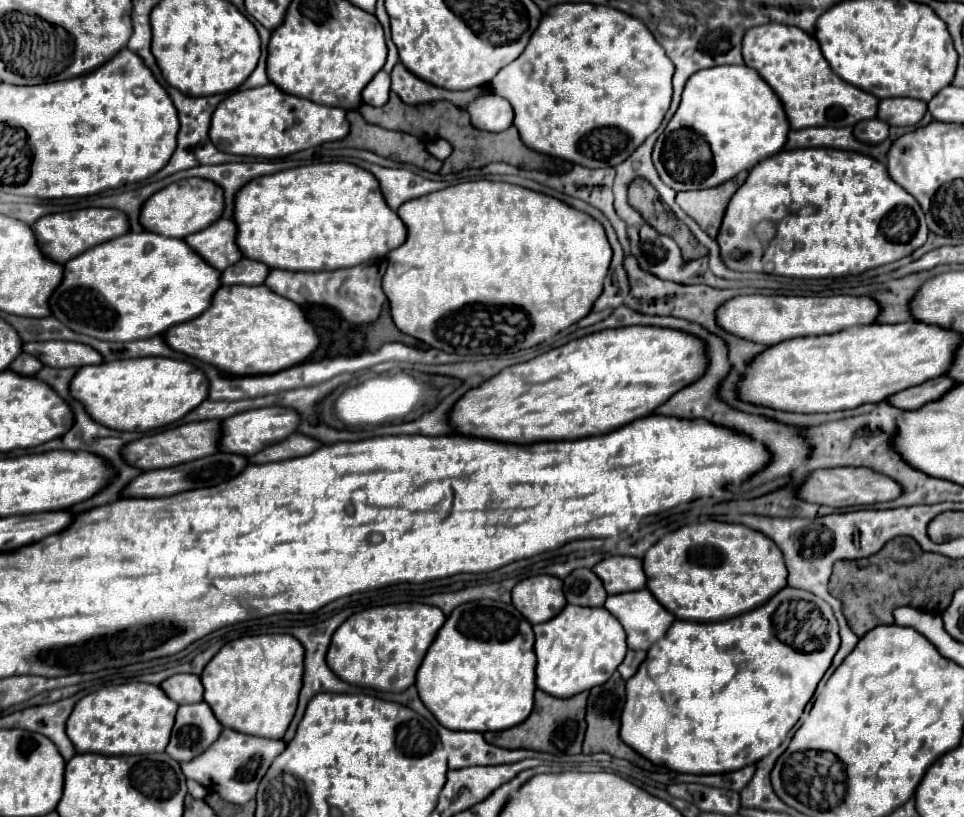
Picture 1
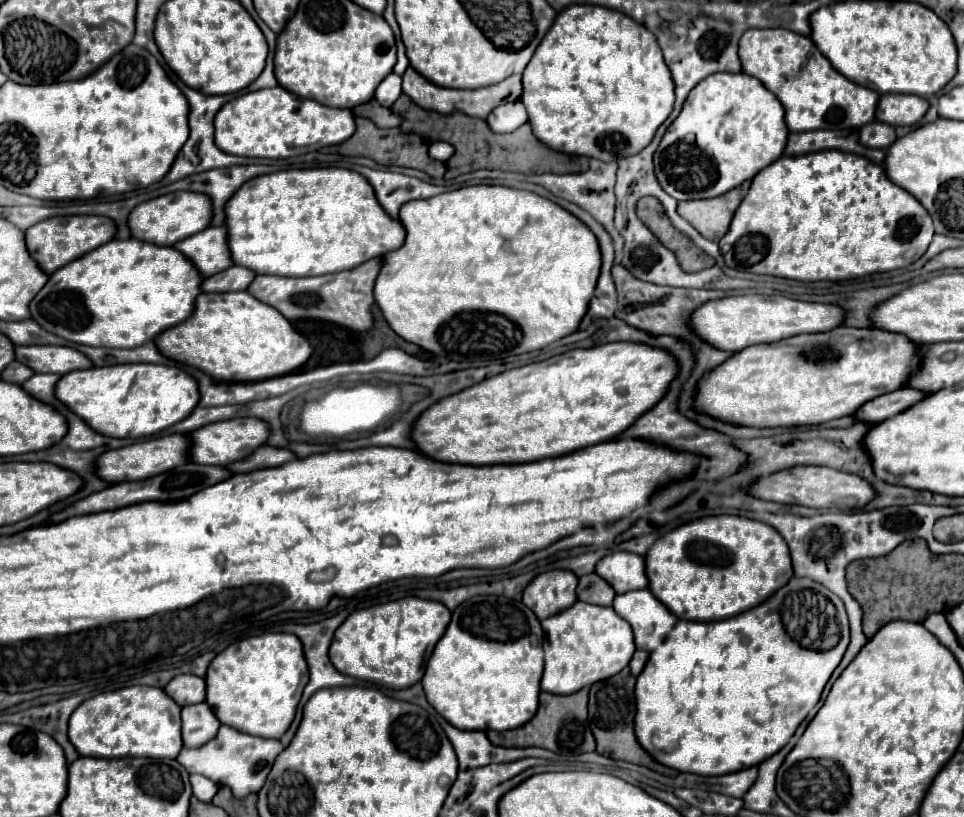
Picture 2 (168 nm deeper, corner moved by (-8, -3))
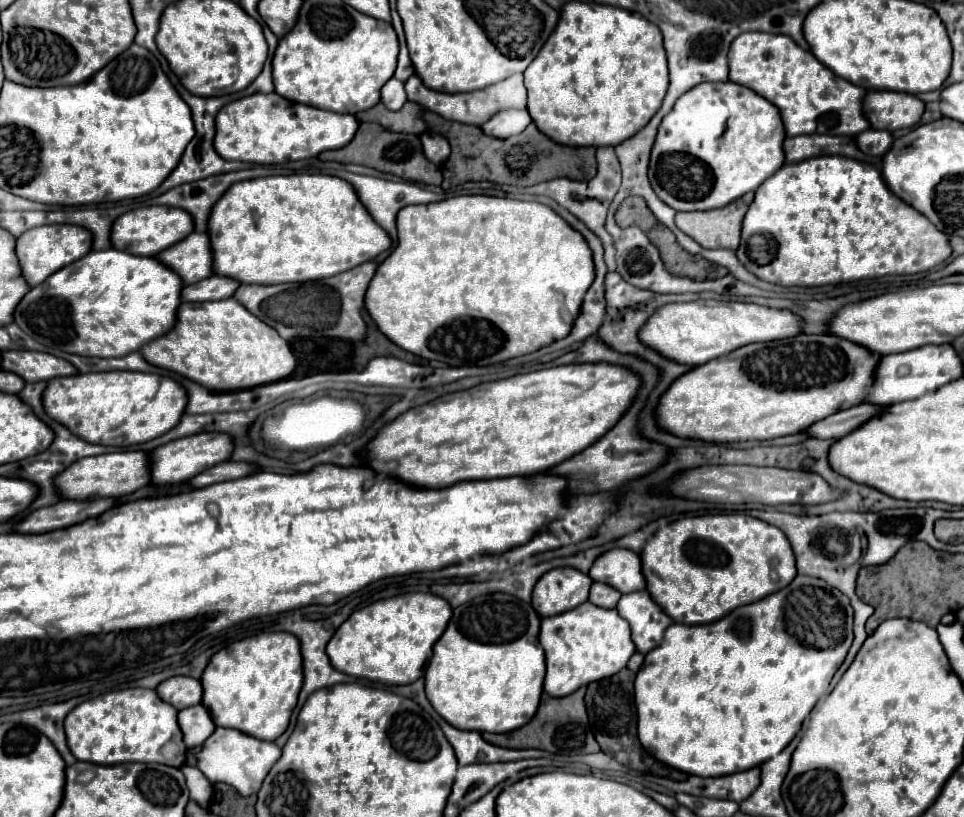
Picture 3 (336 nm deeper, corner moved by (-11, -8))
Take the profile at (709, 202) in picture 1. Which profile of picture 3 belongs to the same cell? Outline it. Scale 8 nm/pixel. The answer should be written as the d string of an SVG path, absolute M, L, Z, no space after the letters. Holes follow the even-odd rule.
M745 197L729 203L727 207L697 213L677 213L677 227L701 243L705 249L737 249L741 237L741 223L747 213L749 201Z

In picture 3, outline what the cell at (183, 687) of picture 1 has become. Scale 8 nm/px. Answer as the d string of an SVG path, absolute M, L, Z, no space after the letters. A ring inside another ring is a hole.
M169 677L157 685L159 697L175 709L185 709L201 703L201 683L193 677Z

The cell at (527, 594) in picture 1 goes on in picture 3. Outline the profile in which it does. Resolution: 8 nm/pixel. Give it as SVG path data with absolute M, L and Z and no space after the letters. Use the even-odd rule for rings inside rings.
M557 567L539 577L533 589L533 609L541 617L565 613L589 597L591 577L573 567Z

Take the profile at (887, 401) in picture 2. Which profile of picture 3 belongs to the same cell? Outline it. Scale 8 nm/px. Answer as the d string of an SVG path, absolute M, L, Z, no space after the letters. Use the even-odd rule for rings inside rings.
M861 403L857 407L851 407L849 411L837 411L837 415L829 415L829 419L821 419L821 423L813 423L813 427L809 427L809 431L803 433L815 439L839 439L863 425L865 421L869 421L879 411L879 405Z

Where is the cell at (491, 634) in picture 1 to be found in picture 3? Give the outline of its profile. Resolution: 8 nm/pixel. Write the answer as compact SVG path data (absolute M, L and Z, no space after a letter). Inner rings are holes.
M507 593L477 597L453 609L453 617L433 647L433 657L425 669L425 693L433 709L453 727L465 731L507 733L531 721L543 693L545 655L539 645L541 617L531 607Z

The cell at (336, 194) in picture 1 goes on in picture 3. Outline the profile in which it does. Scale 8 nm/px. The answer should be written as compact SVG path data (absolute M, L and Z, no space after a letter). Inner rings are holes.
M273 175L257 177L245 183L233 183L209 215L209 235L213 235L213 271L239 283L277 285L319 281L349 271L375 259L391 247L391 239L367 209L359 203L355 189L331 175Z

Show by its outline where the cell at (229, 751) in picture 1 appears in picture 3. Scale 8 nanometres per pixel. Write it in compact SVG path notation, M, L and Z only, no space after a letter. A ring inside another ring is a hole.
M217 727L201 747L189 751L189 757L195 761L195 767L199 767L201 773L211 783L227 783L235 787L241 795L253 795L259 791L269 769L281 757L281 749L271 741L255 739L237 729Z

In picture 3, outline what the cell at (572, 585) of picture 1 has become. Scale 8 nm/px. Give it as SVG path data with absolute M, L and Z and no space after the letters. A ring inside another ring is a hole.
M593 583L591 593L589 593L589 601L597 607L605 607L605 609L613 609L619 601L621 593L605 583Z

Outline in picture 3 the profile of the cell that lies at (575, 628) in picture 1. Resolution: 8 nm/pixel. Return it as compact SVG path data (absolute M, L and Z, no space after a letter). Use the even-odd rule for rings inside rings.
M589 601L561 615L545 617L541 621L539 641L547 657L547 675L543 689L551 697L571 695L581 685L589 685L593 681L619 673L635 653L629 623L619 617L617 609L603 609Z

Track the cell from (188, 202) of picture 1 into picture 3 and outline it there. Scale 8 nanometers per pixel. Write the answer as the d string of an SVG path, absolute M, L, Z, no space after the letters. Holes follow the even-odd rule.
M155 205L155 207L135 209L135 211L129 211L129 213L123 213L121 217L117 217L111 225L109 239L111 239L111 247L115 247L119 251L153 257L155 253L163 251L165 247L171 247L173 243L179 243L181 239L185 239L185 235L189 235L191 231L193 231L193 219L187 211Z

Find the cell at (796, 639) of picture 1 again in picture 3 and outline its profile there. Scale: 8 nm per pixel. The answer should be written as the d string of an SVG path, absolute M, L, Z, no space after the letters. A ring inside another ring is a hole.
M797 575L789 587L777 591L775 595L767 595L759 603L749 603L749 607L737 607L737 611L731 611L725 615L725 619L719 619L717 623L697 625L697 627L685 627L673 623L661 641L653 651L645 655L645 661L635 677L635 707L637 707L637 734L643 745L643 749L653 755L657 761L667 763L669 767L675 767L685 773L693 773L699 777L719 777L729 775L737 771L747 771L751 767L761 765L763 761L779 755L787 743L795 737L799 731L803 719L811 713L817 699L825 693L831 677L843 663L849 647L853 641L853 607L849 603L849 597L841 591L829 587L825 581L815 577Z

